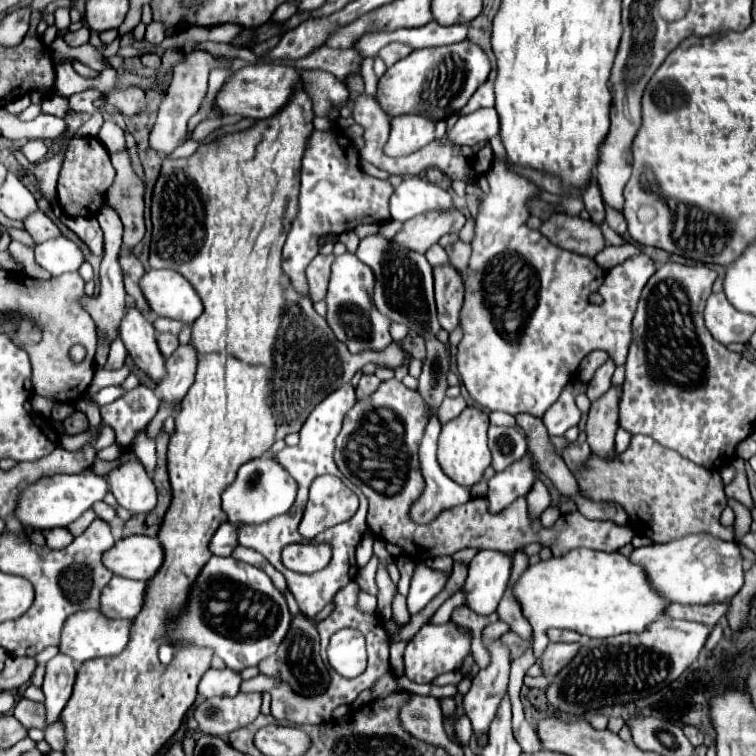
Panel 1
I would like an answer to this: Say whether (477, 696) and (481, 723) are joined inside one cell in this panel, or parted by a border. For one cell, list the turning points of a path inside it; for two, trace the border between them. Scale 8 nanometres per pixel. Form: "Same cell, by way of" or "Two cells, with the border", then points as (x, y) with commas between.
Same cell, by way of (480, 710)

